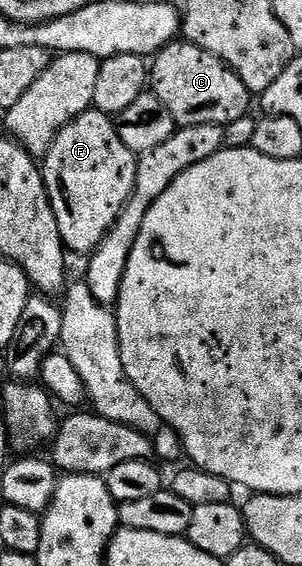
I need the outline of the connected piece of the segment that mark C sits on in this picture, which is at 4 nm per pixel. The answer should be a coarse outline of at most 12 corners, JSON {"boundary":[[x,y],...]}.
{"boundary":[[187,40],[151,59],[177,127],[249,114],[246,84]]}

